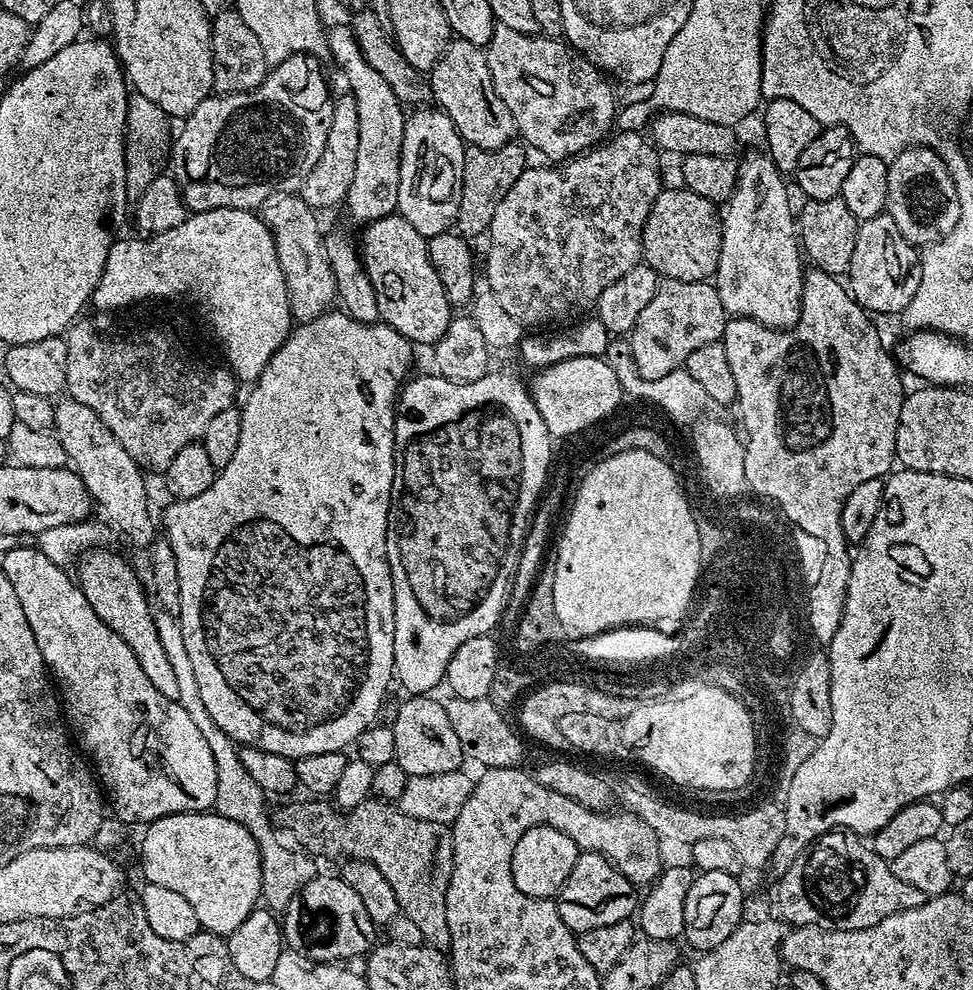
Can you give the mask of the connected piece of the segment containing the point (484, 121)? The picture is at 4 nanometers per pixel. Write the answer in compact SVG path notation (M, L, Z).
M459 38L449 40L427 81L432 87L435 107L445 112L450 122L454 122L456 133L464 139L465 145L482 150L498 150L517 139L514 118L510 118L506 102L502 102L502 98L498 98L498 90L494 90L494 78L490 78L488 53L484 48Z

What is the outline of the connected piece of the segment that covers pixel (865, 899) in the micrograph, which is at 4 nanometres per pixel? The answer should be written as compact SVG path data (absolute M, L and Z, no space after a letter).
M847 830L824 832L812 841L811 845L799 852L788 869L779 873L776 889L772 892L774 916L788 926L813 924L815 928L837 928L838 930L866 930L882 918L902 910L912 910L928 901L929 895L915 886L910 886L891 870L889 861L873 850L871 843L864 844L859 835Z

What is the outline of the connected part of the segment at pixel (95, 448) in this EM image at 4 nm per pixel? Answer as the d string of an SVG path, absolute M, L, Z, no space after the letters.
M71 398L57 399L55 406L54 435L63 455L64 452L68 455L67 463L72 471L80 475L93 501L104 507L105 518L118 531L129 536L134 547L151 549L158 538L158 524L148 513L148 488L144 485L145 473L140 465L130 458L130 454L126 454L122 442L110 434L106 422L102 422L94 410Z

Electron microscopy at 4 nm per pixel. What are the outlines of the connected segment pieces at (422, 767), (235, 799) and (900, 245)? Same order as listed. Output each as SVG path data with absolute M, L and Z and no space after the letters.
M412 694L396 712L396 721L391 721L394 730L396 764L406 770L408 776L433 776L461 771L465 763L462 746L450 726L447 707L439 704L428 694Z
M163 610L157 611L155 617L158 638L162 641L162 647L166 649L166 658L170 658L170 667L174 669L174 675L178 682L178 700L190 714L190 722L194 722L194 726L198 726L198 730L202 730L202 738L206 738L206 742L210 742L210 754L214 754L214 766L218 770L218 794L214 805L215 811L242 826L246 826L246 830L250 830L250 834L258 842L258 850L260 851L260 890L263 903L269 909L283 910L290 902L290 898L296 896L300 892L300 888L317 875L317 861L303 850L297 850L295 847L292 847L293 849L287 848L276 837L277 829L270 819L270 808L268 812L268 804L264 801L267 800L266 794L262 790L262 786L258 786L258 782L254 782L254 778L250 778L246 766L242 766L240 761L240 751L237 745L216 725L214 718L210 718L210 714L206 714L206 710L202 706L202 694L198 694L198 682L194 682L194 666L190 662L190 654L186 654L186 642L182 642L179 619L173 613Z
M881 214L860 221L854 254L850 257L850 266L846 273L846 287L851 292L852 299L858 301L869 314L903 314L906 306L910 306L910 298L918 294L921 282L920 252L910 242L906 242L906 238L902 238L894 218Z

